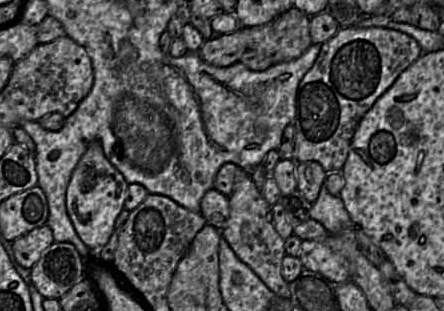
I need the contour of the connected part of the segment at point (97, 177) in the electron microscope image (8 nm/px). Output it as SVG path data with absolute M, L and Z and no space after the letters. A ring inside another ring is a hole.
M91 142L72 172L66 191L67 213L79 238L91 251L98 251L110 239L116 218L124 209L128 185L106 158L101 142Z

